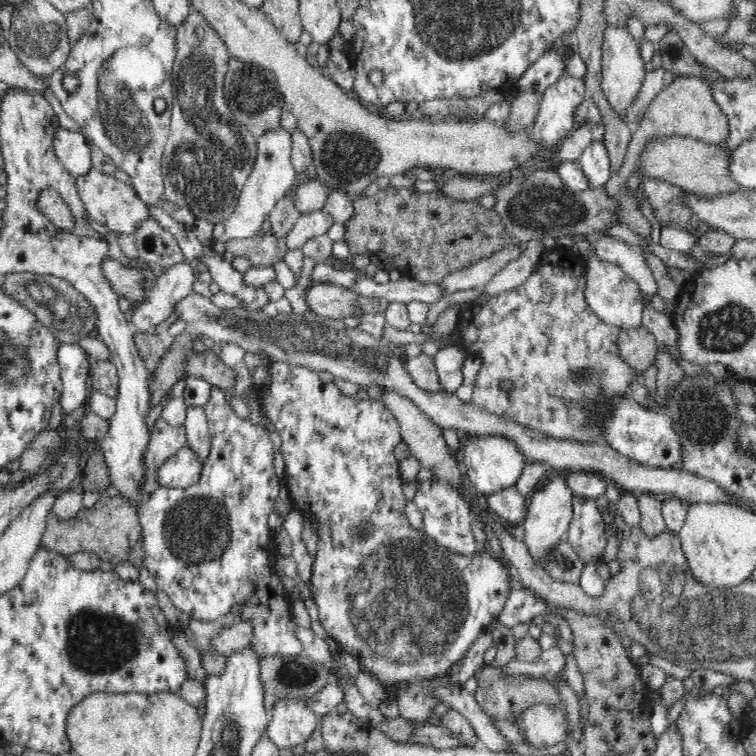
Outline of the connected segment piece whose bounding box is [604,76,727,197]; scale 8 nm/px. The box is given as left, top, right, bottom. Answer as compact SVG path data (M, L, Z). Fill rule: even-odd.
M678 76L668 88L664 88L660 94L656 94L654 100L643 109L640 121L633 126L630 142L626 147L624 163L618 172L611 172L608 182L604 186L606 195L616 196L621 190L622 184L637 168L643 150L650 140L660 139L661 135L677 135L702 141L711 145L721 145L727 136L726 116L719 112L718 104L715 104L711 96L710 88L701 78Z

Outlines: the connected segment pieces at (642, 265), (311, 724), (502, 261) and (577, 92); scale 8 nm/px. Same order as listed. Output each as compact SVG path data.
M605 235L591 246L593 250L590 254L620 266L634 282L638 283L643 294L648 296L656 294L657 284L642 247L628 245L624 241Z
M305 698L276 699L269 718L267 735L279 749L304 744L320 723Z
M513 242L501 251L496 251L468 267L463 267L462 270L454 271L454 274L450 274L444 282L438 285L441 286L443 292L448 294L469 288L484 288L485 284L488 284L500 269L516 260L520 254L518 243Z
M564 74L542 93L534 133L541 135L551 147L557 147L578 125L574 114L586 97L585 81L577 76Z

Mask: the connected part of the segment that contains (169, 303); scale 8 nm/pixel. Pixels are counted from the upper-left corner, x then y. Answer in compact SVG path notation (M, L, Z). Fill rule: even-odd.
M186 259L165 269L166 272L151 284L146 300L132 307L129 321L134 331L156 334L157 324L170 318L176 304L193 292L194 281L200 277Z

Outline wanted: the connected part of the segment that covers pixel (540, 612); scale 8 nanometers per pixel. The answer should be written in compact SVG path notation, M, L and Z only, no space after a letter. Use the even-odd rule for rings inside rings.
M519 585L510 594L504 608L499 614L500 624L506 628L528 624L537 621L546 614L550 605L544 601L533 600L533 591Z

